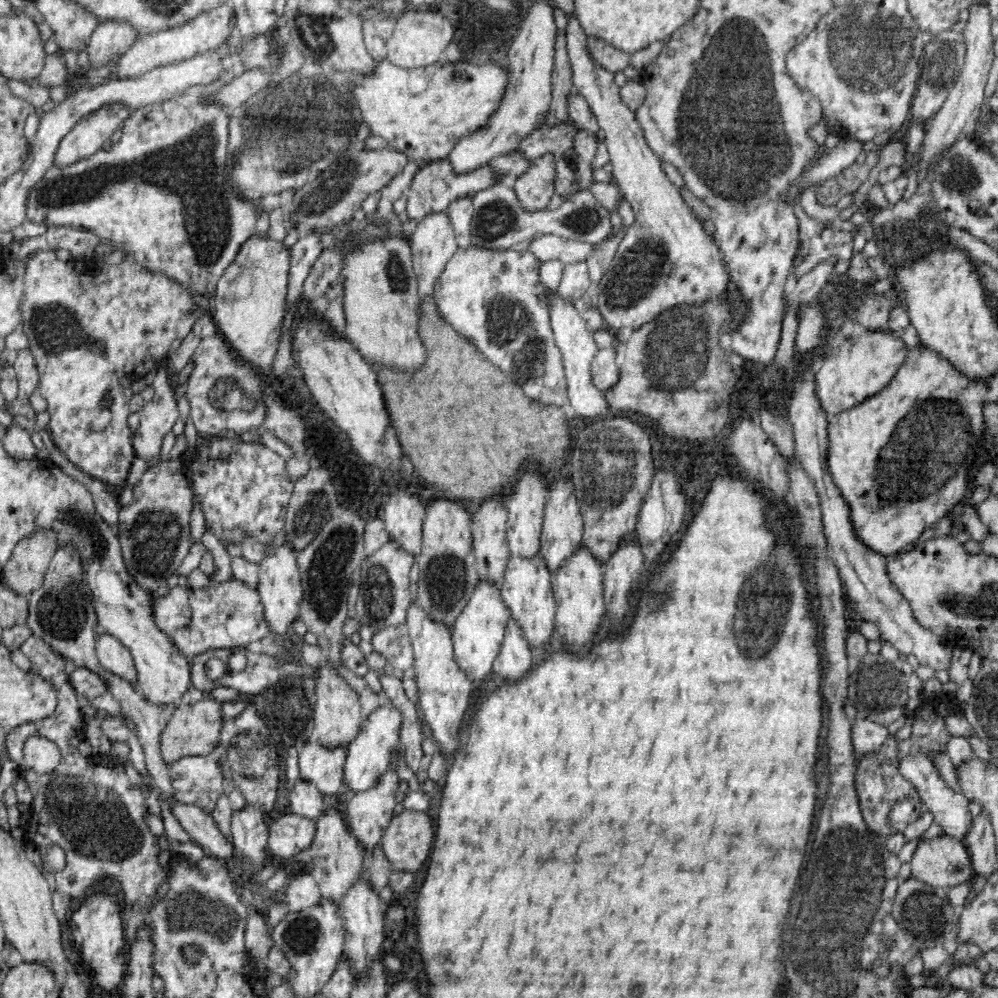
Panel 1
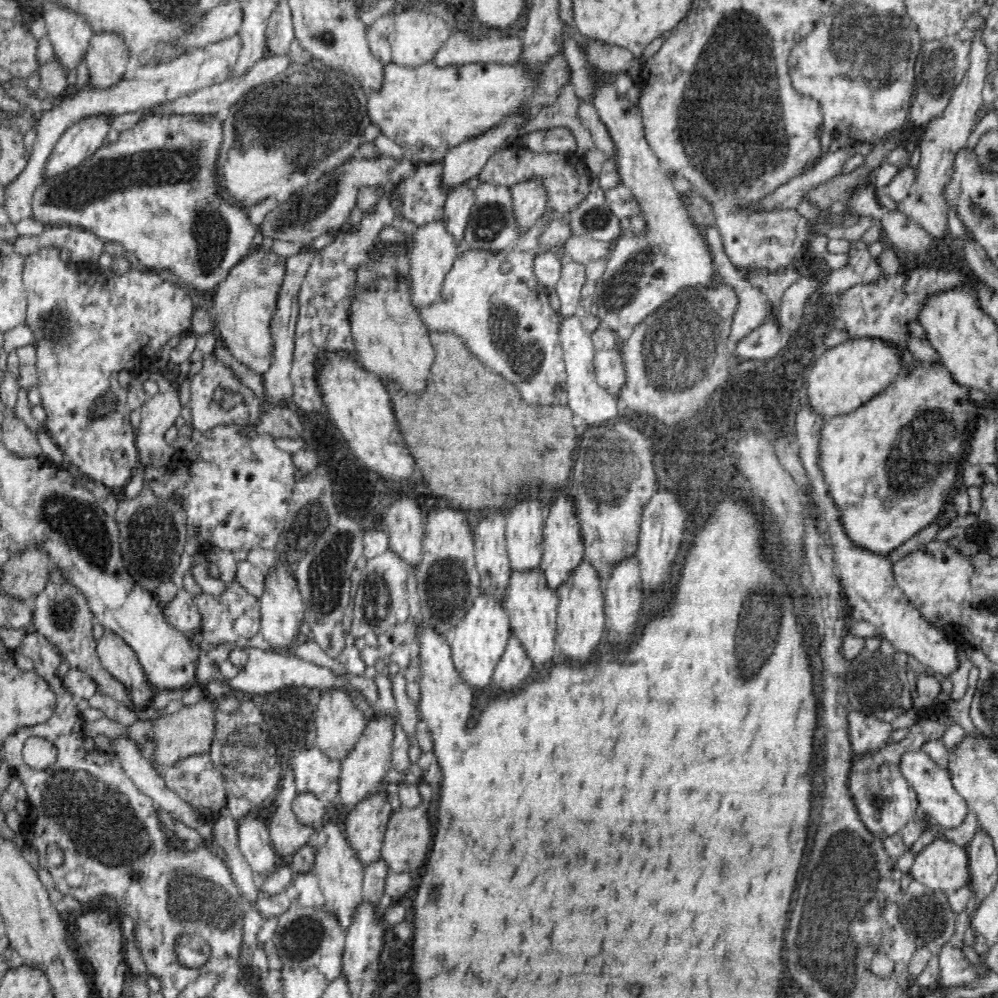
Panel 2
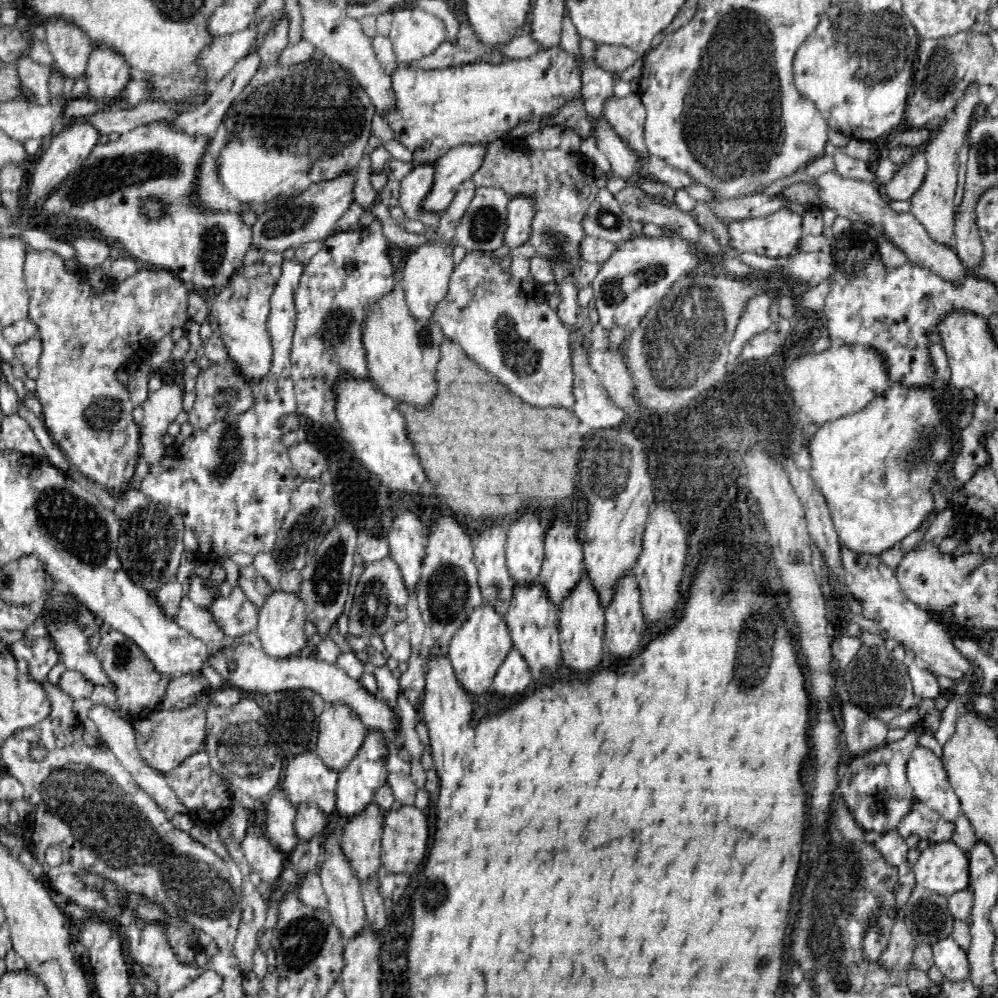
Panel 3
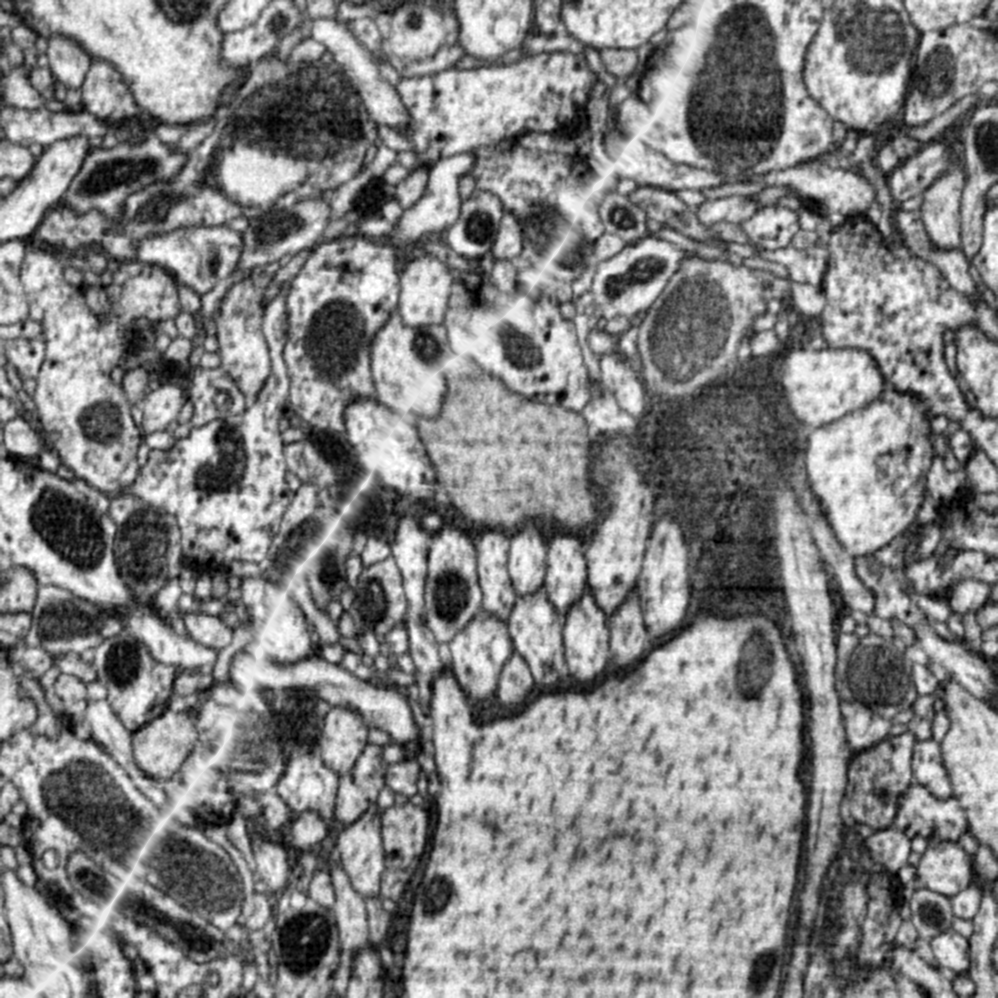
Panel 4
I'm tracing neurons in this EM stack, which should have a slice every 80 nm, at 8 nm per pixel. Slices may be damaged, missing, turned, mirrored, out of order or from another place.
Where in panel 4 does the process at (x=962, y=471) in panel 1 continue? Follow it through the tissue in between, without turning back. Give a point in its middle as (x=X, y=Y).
(x=869, y=472)

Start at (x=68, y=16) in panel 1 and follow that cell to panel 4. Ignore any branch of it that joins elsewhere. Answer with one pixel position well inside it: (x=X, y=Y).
(x=70, y=63)

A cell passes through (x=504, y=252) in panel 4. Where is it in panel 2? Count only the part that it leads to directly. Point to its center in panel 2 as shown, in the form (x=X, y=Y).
(x=528, y=199)

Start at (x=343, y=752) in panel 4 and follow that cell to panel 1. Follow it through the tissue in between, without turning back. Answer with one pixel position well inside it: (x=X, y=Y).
(x=338, y=719)

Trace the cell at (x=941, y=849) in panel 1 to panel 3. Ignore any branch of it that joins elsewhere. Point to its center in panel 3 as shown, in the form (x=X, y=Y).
(x=943, y=869)

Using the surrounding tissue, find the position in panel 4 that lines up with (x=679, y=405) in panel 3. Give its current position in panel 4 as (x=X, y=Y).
(x=681, y=402)

